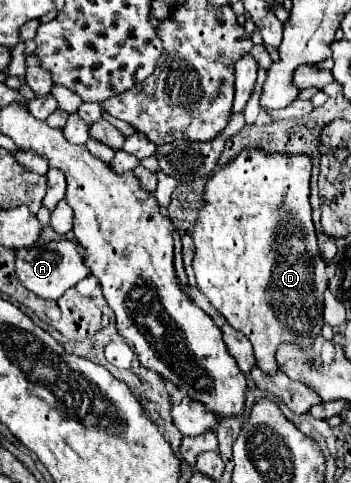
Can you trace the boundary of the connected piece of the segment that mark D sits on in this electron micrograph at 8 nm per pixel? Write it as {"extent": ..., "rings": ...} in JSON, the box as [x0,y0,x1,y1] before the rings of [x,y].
{"extent":[192,150,328,374],"rings":[[[242,150],[230,164],[220,168],[206,184],[204,190],[204,202],[206,206],[200,210],[200,216],[196,220],[196,226],[192,230],[192,238],[196,244],[196,254],[194,254],[194,274],[196,274],[196,284],[198,290],[210,300],[210,304],[228,320],[228,324],[234,330],[240,330],[254,346],[254,356],[256,356],[256,366],[266,372],[274,374],[278,372],[278,362],[276,362],[276,350],[280,344],[290,342],[302,350],[312,348],[314,340],[320,336],[324,320],[322,320],[322,308],[324,308],[324,292],[328,288],[328,274],[326,274],[326,264],[320,258],[320,250],[316,244],[316,234],[314,234],[314,224],[310,216],[310,158],[308,156],[288,156],[288,154],[266,154],[260,150]]]}

